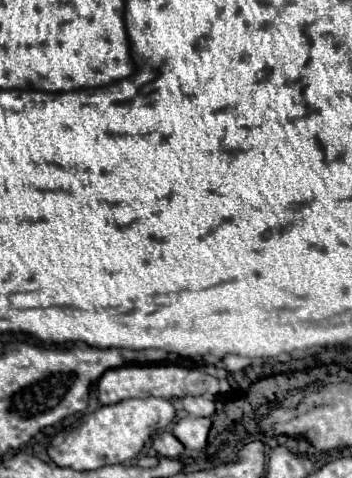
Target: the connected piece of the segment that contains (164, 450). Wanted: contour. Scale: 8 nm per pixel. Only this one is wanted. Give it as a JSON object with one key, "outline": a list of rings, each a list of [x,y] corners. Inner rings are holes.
{"outline":[[[169,431],[157,433],[153,437],[153,447],[163,457],[179,457],[185,451],[185,447],[181,445],[181,441],[173,433],[169,433]]]}

